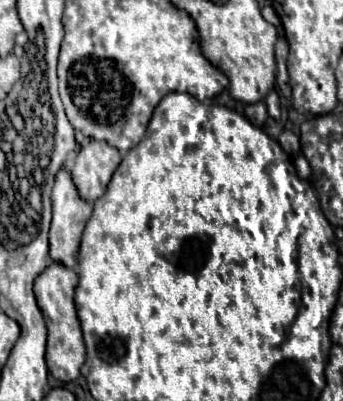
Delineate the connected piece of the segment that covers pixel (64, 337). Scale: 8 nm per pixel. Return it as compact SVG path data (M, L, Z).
M51 263L35 279L35 297L37 297L39 309L41 309L43 317L45 317L47 329L49 329L45 361L47 361L49 373L61 383L75 381L79 377L79 373L81 373L81 365L85 363L85 343L83 343L83 333L81 333L79 319L77 319L75 303L73 303L75 287L77 287L77 273L67 269L61 263Z

